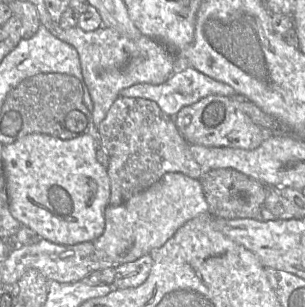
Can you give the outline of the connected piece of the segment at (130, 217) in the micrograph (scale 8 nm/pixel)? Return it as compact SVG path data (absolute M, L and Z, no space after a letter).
M166 173L158 182L145 191L138 193L121 205L108 205L105 209L105 230L100 237L93 240L95 248L116 266L133 262L142 256L162 247L189 220L208 213L202 185L198 179L181 173Z

